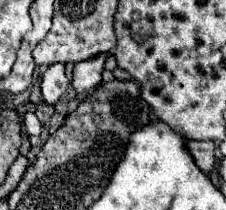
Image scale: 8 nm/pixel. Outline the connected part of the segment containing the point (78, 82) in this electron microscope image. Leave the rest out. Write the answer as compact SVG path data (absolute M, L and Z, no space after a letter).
M98 54L90 60L78 62L72 70L72 88L76 90L76 94L88 94L92 92L100 82L102 82L102 70L104 70L104 62L110 54Z

